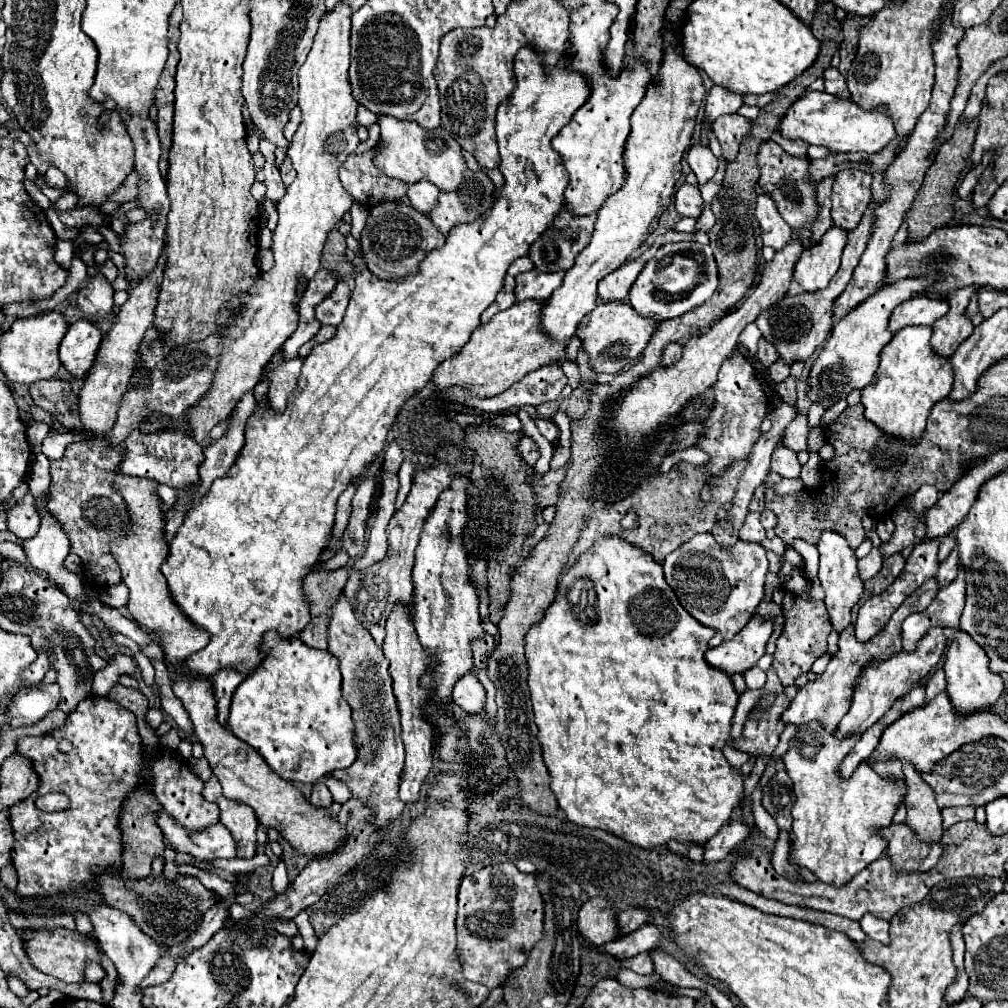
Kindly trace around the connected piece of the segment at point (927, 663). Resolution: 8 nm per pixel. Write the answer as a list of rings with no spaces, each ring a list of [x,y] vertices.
[[[933,626],[929,632],[917,642],[917,648],[913,652],[899,652],[897,656],[889,656],[889,660],[883,662],[873,662],[865,672],[861,672],[861,680],[857,682],[857,688],[853,690],[853,700],[849,712],[843,716],[837,728],[837,736],[847,736],[851,732],[865,732],[869,726],[873,726],[891,706],[899,696],[905,696],[921,678],[925,678],[937,662],[943,658],[947,646],[945,638],[945,628]]]

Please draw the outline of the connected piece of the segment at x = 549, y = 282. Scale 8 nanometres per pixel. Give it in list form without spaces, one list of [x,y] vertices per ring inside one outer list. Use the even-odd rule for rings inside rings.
[[[535,268],[529,272],[519,274],[517,286],[515,286],[515,296],[517,300],[527,300],[527,298],[537,298],[537,300],[547,300],[563,282],[565,272],[537,272]]]

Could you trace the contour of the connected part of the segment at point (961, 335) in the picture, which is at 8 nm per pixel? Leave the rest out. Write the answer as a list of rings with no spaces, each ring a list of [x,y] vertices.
[[[967,286],[961,290],[953,290],[949,294],[947,298],[951,306],[949,312],[933,324],[931,346],[933,346],[933,352],[937,352],[937,356],[949,358],[957,350],[957,346],[971,336],[973,324],[965,316],[965,308],[969,304],[969,298],[975,294],[975,290],[977,286]]]

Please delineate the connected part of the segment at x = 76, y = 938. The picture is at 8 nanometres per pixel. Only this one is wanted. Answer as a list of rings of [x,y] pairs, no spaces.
[[[41,928],[37,932],[27,932],[25,950],[37,970],[55,976],[63,982],[75,982],[75,984],[85,982],[87,960],[101,962],[101,948],[97,946],[97,940],[91,938],[89,934],[83,934],[79,930],[67,930],[67,928],[53,928],[53,930]]]

